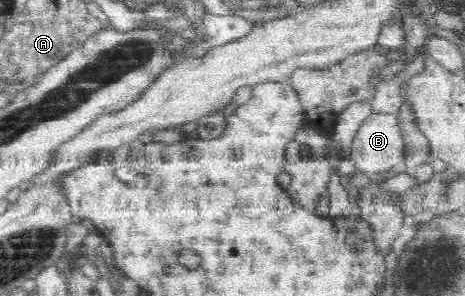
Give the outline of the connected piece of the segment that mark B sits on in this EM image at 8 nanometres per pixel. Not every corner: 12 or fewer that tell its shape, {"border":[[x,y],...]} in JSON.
{"border":[[396,115],[360,123],[348,158],[366,174],[404,164]]}

